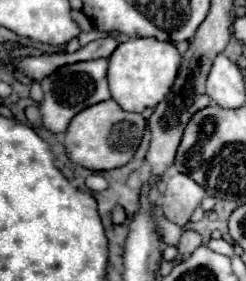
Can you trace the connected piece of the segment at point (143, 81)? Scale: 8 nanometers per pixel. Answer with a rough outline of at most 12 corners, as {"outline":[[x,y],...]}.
{"outline":[[130,38],[108,58],[112,98],[156,108],[182,56],[172,42]]}

